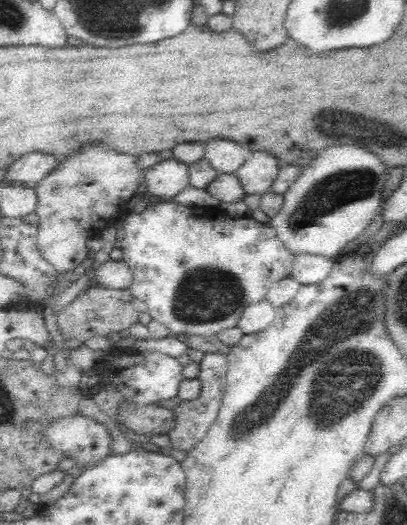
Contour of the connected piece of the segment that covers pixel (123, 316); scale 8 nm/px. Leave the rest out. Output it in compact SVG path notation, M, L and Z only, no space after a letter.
M90 286L81 292L66 308L60 311L57 325L60 334L65 338L80 338L83 343L95 336L107 336L128 329L139 322L140 313L132 304L132 294L129 288L108 289Z

